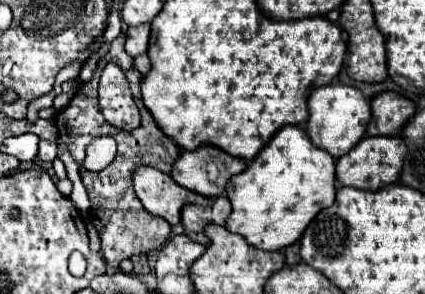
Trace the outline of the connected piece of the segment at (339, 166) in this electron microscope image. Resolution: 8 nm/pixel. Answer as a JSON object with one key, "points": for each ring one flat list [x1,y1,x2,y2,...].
{"points":[[364,137,356,147,350,149,350,153,342,155,336,161,336,179,340,185,352,185,358,189,378,189,388,183,396,183,402,173,406,157,406,143,402,137]]}

